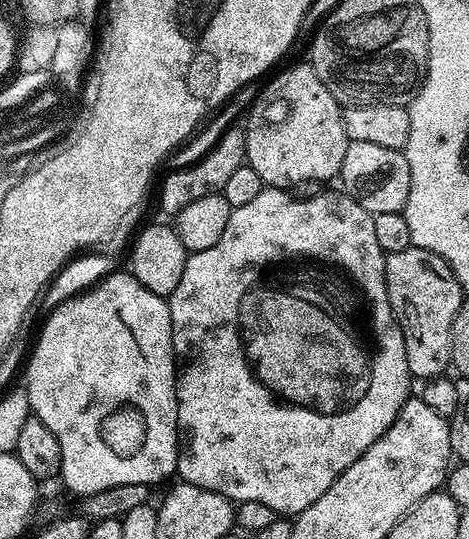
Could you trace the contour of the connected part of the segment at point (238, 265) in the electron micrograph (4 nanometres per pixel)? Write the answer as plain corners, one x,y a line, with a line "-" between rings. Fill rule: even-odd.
266,186
247,206
238,206
232,209
230,222
226,222
226,231
223,232
222,238
218,238
218,242
214,242
214,246
210,246
206,250
198,250
189,255
186,266
182,270
182,279
178,281
178,286
174,286
171,294
166,297
168,309
170,310
170,322
172,323
172,351
176,353
176,366
178,369
176,374
178,426
176,428
180,432
180,453
176,459
175,475
180,476
179,479
183,483
193,484
202,490
217,492
233,502
263,502
264,505
270,506
270,510
274,510
281,517
295,518
299,516
302,510
306,510
306,506
314,506
314,502
318,502
318,498
322,498
322,494
326,494
326,490
330,490
330,486
334,486
337,478
347,468
354,466
354,462
358,462
358,458
362,458
362,454
366,454
366,450
370,450
370,446
374,446
374,442
378,442
378,438
382,438
382,434
386,434
386,430
392,425
394,418
400,413
404,403
410,399
410,392
408,392
410,373
388,372
388,370
408,370
406,356
384,356
384,348
396,344
396,332
388,332
388,315
392,313
390,298
386,297
384,300
380,300
380,288
386,288
386,282
380,282
384,277
384,258
386,253
376,246
372,217
371,212
367,212
365,208
358,206
358,202
354,202
352,196
340,190
337,190
337,192
325,190
320,196
315,196
309,200
298,200
289,195
285,189
-
270,284
324,284
324,310
320,308
320,316
318,316
318,308
310,300
284,300
284,292
270,292

